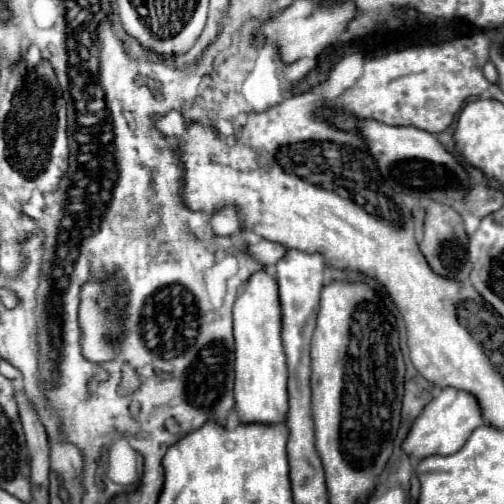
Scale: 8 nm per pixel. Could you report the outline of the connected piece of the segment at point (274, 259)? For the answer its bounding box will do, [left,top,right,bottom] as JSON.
[245,240,287,268]

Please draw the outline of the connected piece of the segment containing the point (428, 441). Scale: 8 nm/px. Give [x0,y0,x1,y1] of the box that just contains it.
[401,388,483,458]

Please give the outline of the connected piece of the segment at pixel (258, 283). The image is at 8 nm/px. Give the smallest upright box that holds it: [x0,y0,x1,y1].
[233,270,287,424]

